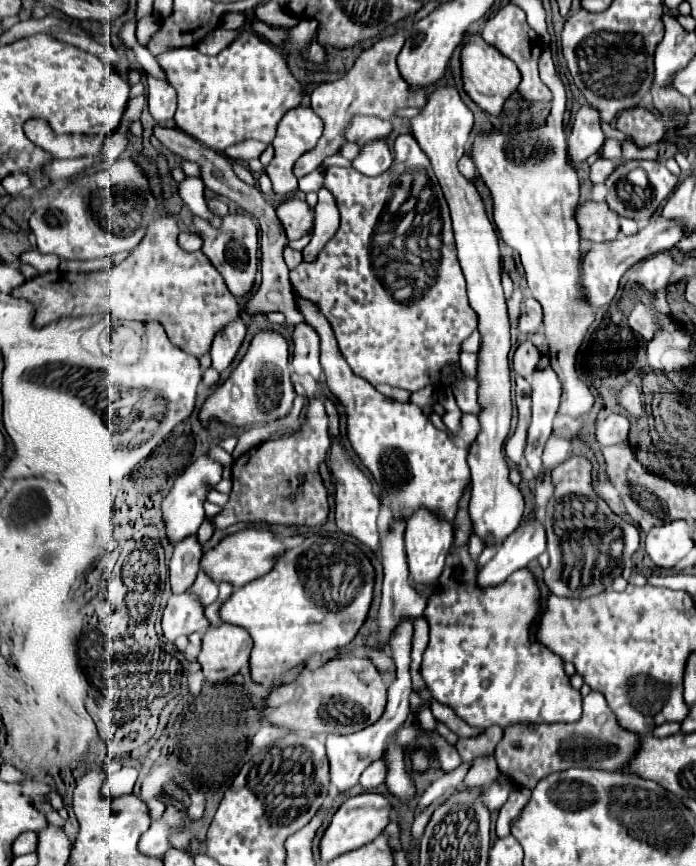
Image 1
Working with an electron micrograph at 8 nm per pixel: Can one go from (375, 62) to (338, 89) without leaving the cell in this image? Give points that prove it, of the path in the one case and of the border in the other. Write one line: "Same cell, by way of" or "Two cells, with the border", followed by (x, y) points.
Same cell, by way of (358, 81)

